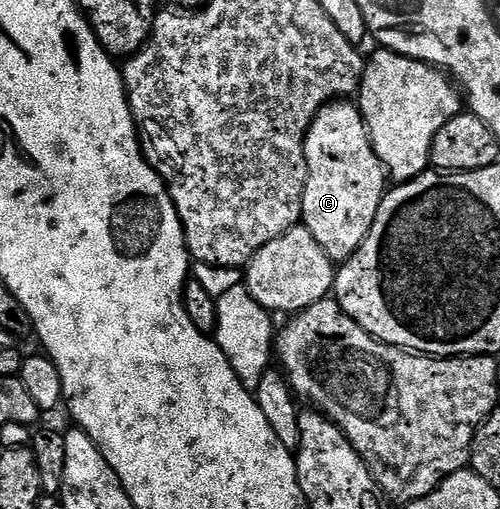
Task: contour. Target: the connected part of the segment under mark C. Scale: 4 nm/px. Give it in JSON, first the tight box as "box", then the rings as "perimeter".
{"box":[301,99,388,263],"perimeter":[[[339,99],[324,105],[306,132],[304,155],[306,156],[306,186],[301,224],[305,225],[308,231],[312,231],[312,239],[316,239],[320,247],[324,247],[331,261],[341,263],[358,250],[360,243],[364,243],[376,219],[376,211],[388,192],[386,171],[382,168],[376,151],[370,146],[368,127],[357,104]]]}

